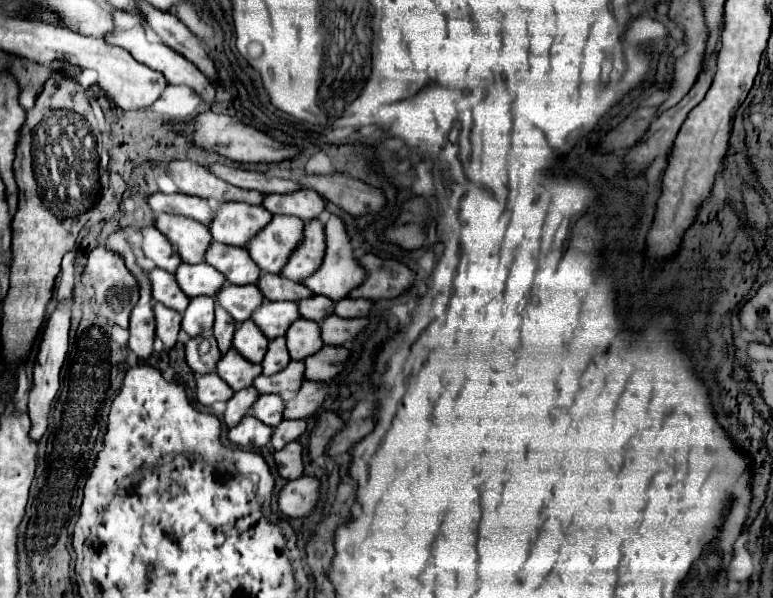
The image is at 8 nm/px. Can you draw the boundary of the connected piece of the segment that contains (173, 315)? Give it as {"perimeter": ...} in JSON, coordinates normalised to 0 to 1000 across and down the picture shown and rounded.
{"perimeter":[[[210,507],[199,510],[199,527],[202,527],[202,560],[212,570],[215,584],[223,584],[233,554],[235,527],[225,517],[217,517]]]}

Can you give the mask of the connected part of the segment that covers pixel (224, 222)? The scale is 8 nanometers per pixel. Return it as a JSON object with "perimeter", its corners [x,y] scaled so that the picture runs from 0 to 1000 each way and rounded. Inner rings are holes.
{"perimeter":[[[290,339],[277,370],[269,376],[274,400],[292,410],[316,413],[339,380],[349,373],[349,353],[339,343],[321,339]]]}

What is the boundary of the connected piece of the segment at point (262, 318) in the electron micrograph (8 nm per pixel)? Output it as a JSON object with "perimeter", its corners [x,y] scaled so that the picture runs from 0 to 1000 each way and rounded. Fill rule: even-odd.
{"perimeter":[[[342,503],[342,510],[336,517],[329,520],[326,533],[331,537],[331,543],[342,554],[342,560],[347,567],[357,567],[370,560],[373,547],[391,530],[386,520],[386,507],[378,503]]]}

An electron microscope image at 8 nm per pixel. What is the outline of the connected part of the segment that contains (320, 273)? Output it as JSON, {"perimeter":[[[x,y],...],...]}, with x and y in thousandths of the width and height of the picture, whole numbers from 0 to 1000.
{"perimeter":[[[427,360],[424,373],[422,373],[422,410],[424,413],[422,413],[422,430],[419,430],[417,446],[404,460],[404,467],[398,463],[393,470],[393,477],[401,480],[409,493],[419,493],[419,497],[424,497],[429,503],[440,503],[440,500],[448,500],[450,490],[458,480],[468,477],[468,470],[473,467],[473,450],[458,430],[455,406],[453,406],[450,390],[448,390],[448,376],[437,360]]]}

